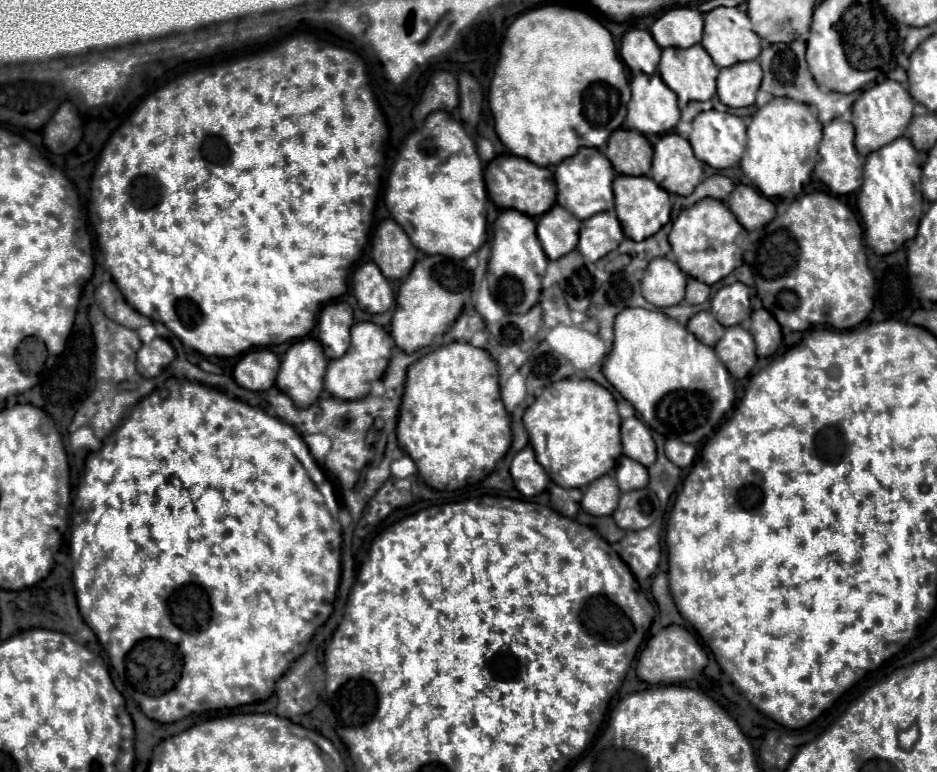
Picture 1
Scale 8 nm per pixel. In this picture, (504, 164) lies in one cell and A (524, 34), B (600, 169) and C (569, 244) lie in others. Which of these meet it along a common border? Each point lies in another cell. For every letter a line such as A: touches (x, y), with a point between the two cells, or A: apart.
A: touches (529, 160)
B: touches (555, 185)
C: touches (547, 210)

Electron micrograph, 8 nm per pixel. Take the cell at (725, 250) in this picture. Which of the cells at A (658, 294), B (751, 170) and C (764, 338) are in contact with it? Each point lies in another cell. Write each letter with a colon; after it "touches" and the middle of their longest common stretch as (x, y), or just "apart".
A: touches (680, 267)
B: apart
C: apart

